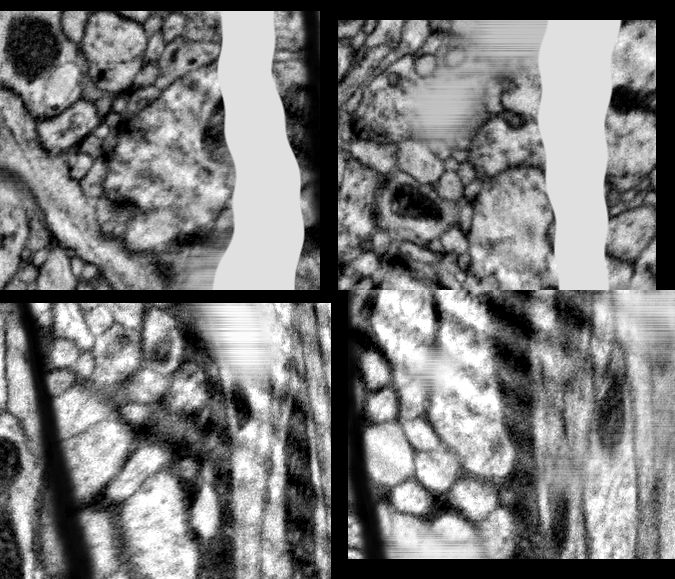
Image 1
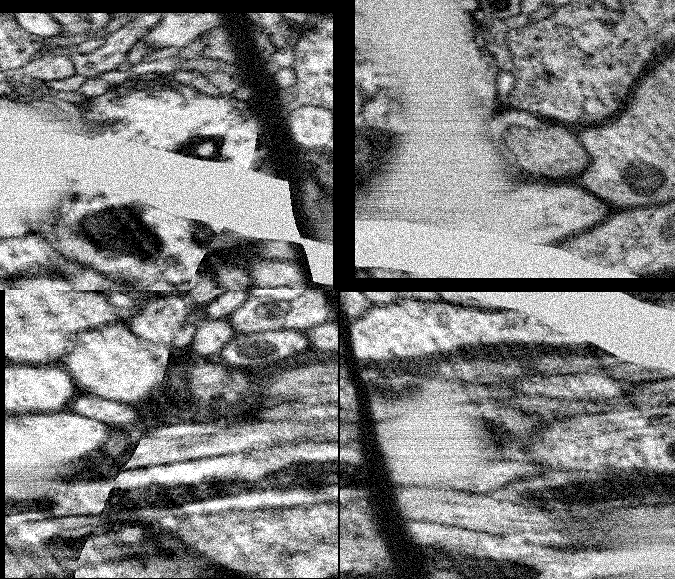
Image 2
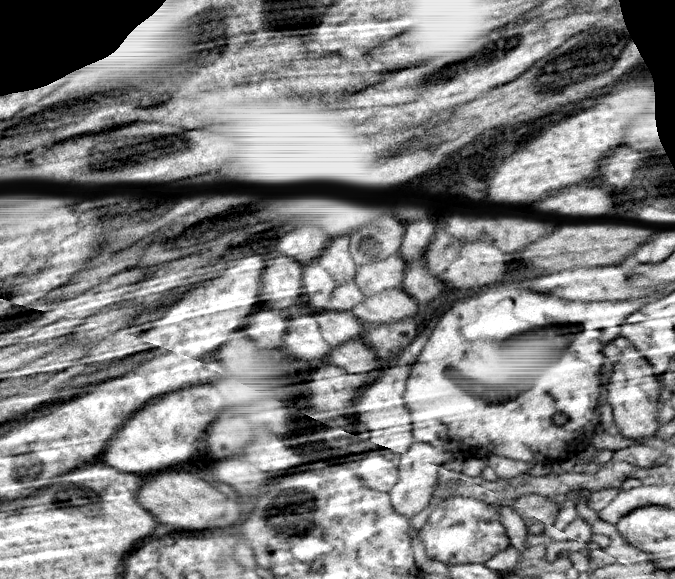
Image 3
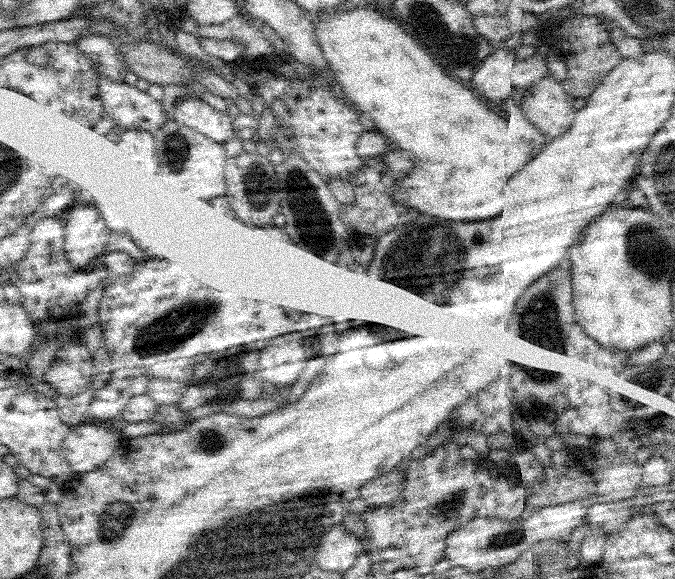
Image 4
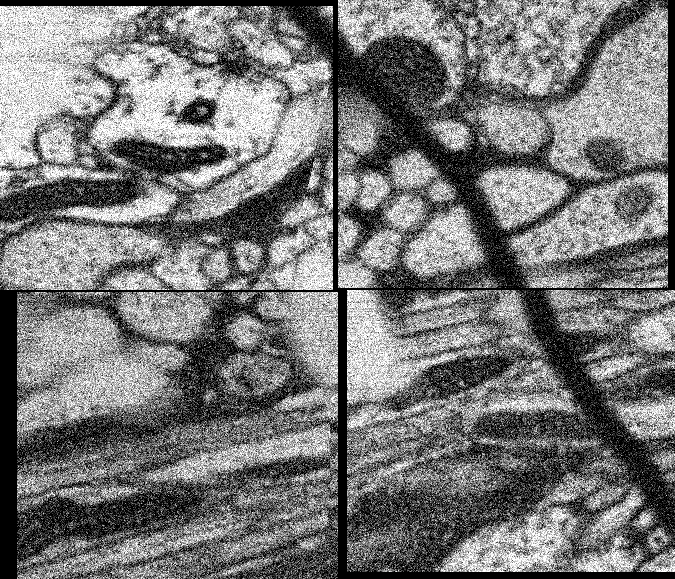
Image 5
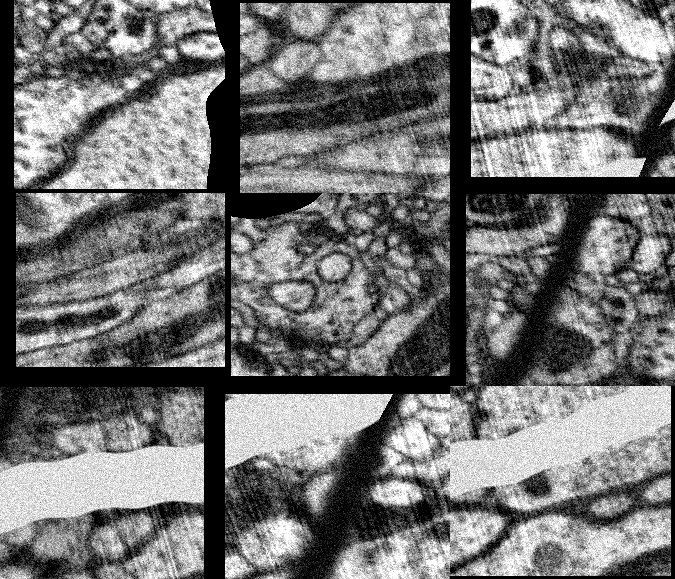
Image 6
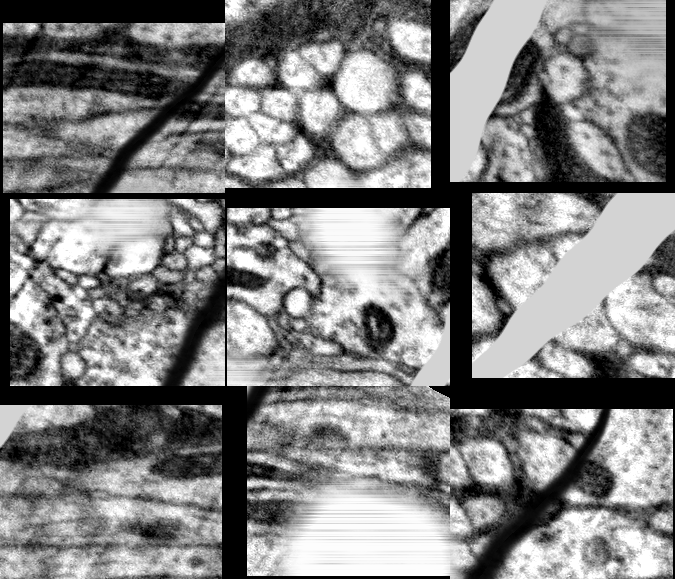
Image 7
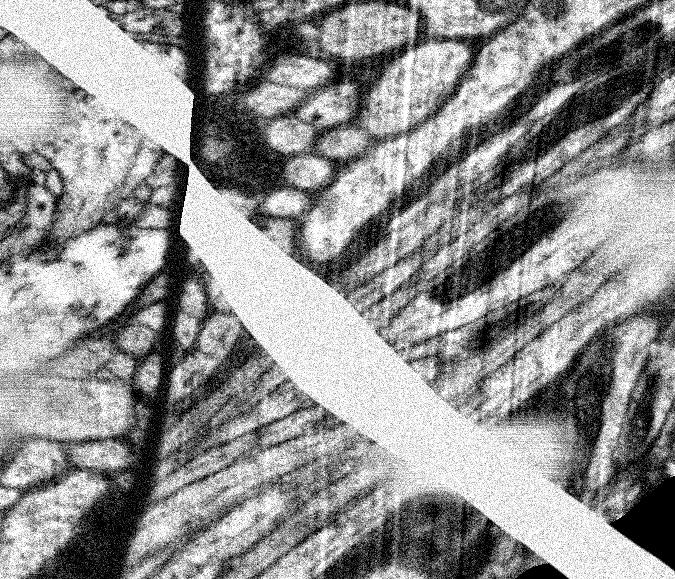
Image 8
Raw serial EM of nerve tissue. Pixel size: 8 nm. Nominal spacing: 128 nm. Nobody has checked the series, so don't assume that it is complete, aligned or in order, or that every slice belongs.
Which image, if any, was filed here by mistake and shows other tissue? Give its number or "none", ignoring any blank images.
4

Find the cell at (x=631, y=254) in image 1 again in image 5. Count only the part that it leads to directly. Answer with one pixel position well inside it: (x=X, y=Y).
(x=58, y=138)

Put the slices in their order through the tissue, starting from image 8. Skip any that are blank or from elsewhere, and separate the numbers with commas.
8, 3, 2, 5, 1, 7, 6

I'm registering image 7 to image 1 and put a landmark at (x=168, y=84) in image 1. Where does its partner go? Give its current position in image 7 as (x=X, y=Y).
(x=40, y=285)

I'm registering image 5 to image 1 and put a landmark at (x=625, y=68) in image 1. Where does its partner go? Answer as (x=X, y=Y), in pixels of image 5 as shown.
(x=235, y=111)

